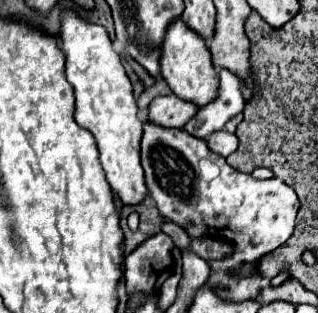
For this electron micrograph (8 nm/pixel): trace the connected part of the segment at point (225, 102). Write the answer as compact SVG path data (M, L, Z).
M219 71L219 93L217 99L201 107L193 115L193 119L185 125L185 131L191 135L205 139L223 125L243 111L245 107L245 95L243 95L245 81L239 75L233 75L233 71Z

